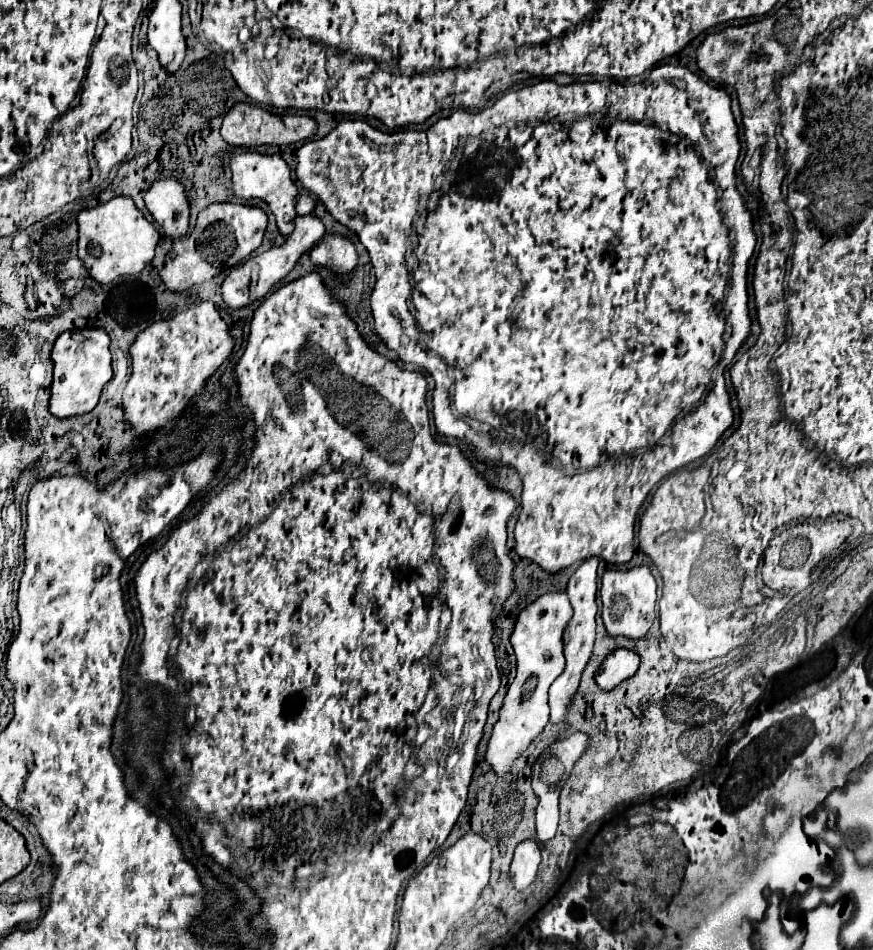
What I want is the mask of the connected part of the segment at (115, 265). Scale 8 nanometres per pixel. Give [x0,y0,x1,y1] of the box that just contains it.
[77,196,159,284]

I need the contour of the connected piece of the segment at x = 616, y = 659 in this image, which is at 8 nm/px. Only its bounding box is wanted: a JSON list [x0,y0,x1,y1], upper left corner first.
[595,648,639,690]

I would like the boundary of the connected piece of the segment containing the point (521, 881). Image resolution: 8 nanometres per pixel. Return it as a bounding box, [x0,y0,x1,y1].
[511,840,541,892]

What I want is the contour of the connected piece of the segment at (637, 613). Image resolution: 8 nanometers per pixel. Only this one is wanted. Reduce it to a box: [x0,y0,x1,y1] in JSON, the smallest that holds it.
[601,566,657,640]

